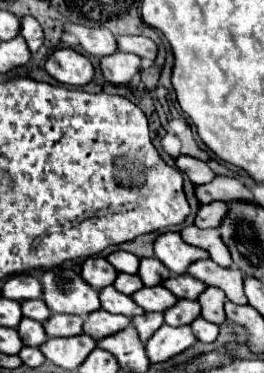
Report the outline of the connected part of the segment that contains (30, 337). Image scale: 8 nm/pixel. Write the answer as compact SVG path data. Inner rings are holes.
M24 317L22 323L18 325L18 333L20 333L20 339L24 341L24 345L40 347L42 343L48 341L48 335L46 335L42 323L38 323L34 319L28 319L28 317Z

